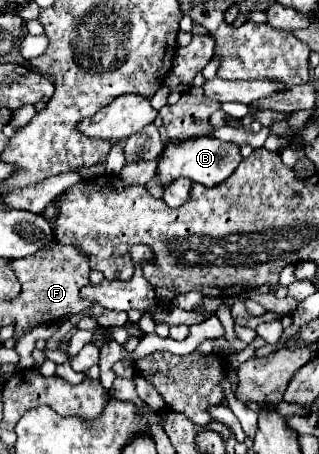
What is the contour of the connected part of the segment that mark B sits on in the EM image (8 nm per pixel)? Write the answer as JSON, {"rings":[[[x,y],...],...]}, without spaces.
{"rings":[[[191,138],[191,140],[169,144],[163,148],[157,170],[155,170],[155,178],[159,180],[161,186],[169,186],[179,176],[183,176],[213,188],[213,186],[219,186],[223,180],[227,180],[233,174],[233,170],[239,166],[239,162],[241,162],[241,154],[237,144],[223,142],[217,138]]]}

